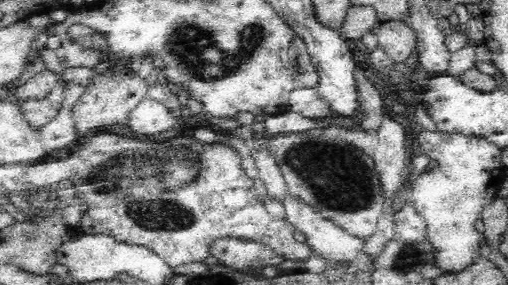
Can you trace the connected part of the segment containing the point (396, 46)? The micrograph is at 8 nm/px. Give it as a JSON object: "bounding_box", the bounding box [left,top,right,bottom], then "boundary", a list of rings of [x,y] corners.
{"bounding_box":[375,23,417,63],"boundary":[[[403,23],[382,24],[375,35],[379,47],[397,63],[404,62],[417,47],[415,32]]]}

